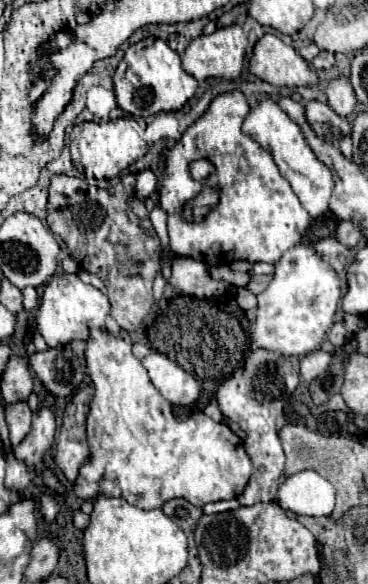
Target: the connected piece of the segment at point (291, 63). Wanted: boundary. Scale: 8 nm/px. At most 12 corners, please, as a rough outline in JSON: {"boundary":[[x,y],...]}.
{"boundary":[[272,33],[248,69],[272,85],[318,85],[294,47]]}

